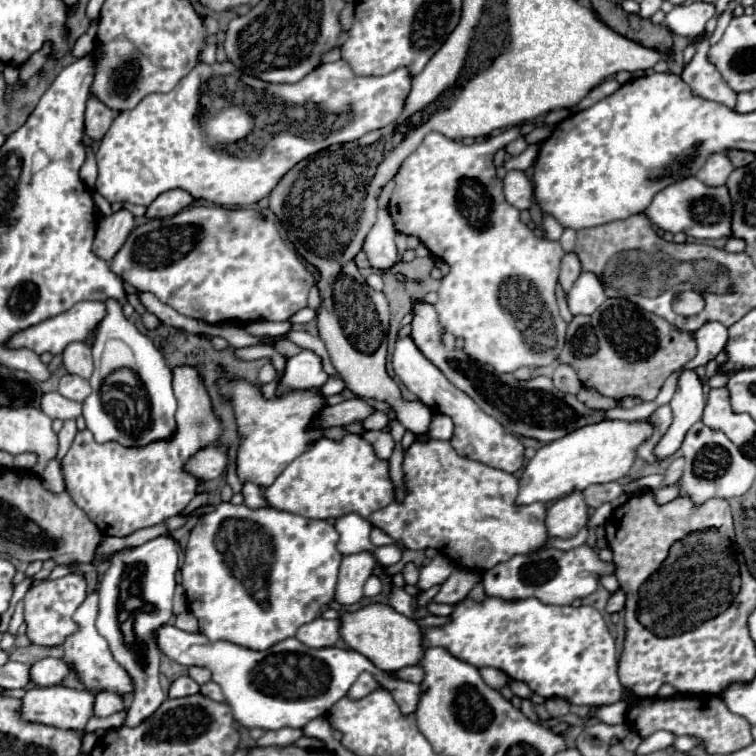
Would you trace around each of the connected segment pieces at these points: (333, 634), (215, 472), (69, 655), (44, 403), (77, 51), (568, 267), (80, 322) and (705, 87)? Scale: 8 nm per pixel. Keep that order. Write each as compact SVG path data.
M315 619L313 623L309 625L303 625L299 631L297 631L297 639L309 647L331 647L339 641L341 633L339 633L339 627L341 627L341 621L339 619Z
M219 443L219 445L211 445L201 449L189 463L187 463L187 471L191 475L195 475L199 481L209 481L209 479L217 479L219 475L223 475L227 467L227 445Z
M87 595L87 599L81 603L81 607L75 611L73 619L79 623L79 631L73 633L71 637L67 637L63 649L65 649L65 661L77 669L81 681L87 685L87 689L99 691L99 689L109 689L115 691L119 695L125 695L133 689L133 681L127 675L127 671L113 659L109 645L105 641L105 637L97 631L95 627L95 619L97 619L97 595Z
M45 393L41 399L41 411L45 411L51 419L77 419L81 415L81 403L71 401L59 393Z
M97 19L91 23L91 27L89 27L89 31L87 33L83 33L77 41L75 41L75 45L73 45L73 49L71 49L71 55L75 57L75 59L79 59L79 57L83 57L91 47L93 47L93 41L95 41L95 33L97 33Z
M567 253L563 257L561 275L559 275L559 283L561 283L561 287L563 287L565 293L569 293L569 289L573 287L573 283L577 281L579 275L581 275L581 263L577 261L577 255L575 253Z
M83 301L73 305L69 311L59 313L57 317L49 317L49 321L41 321L41 325L33 325L29 329L23 329L21 333L13 333L13 337L9 337L9 341L5 341L3 347L7 349L31 349L33 353L41 355L41 353L61 353L65 349L65 345L73 343L73 341L83 341L87 337L87 333L105 317L105 305L101 301Z
M715 16L709 21L709 27L705 29L705 37L695 45L697 53L685 65L681 77L691 87L693 95L709 99L709 101L723 103L723 105L733 109L737 93L733 89L729 89L729 85L723 81L717 67L709 61L709 37L716 28L717 20L718 18Z

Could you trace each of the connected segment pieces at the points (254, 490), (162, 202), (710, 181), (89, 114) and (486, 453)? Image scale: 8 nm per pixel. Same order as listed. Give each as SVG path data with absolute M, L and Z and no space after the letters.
M245 481L243 483L243 495L245 495L245 505L249 507L265 507L265 499L261 497L261 487L251 483L251 481Z
M173 189L173 191L165 191L161 193L149 207L145 217L147 219L161 219L161 217L171 217L175 213L179 213L183 207L187 207L193 201L193 197L181 189Z
M715 153L707 159L707 163L699 169L697 179L703 181L709 187L719 187L727 183L729 173L733 171L733 163L729 161L729 157L725 157L725 153Z
M89 97L87 101L87 111L85 111L85 133L91 141L101 141L101 137L105 137L107 129L113 123L115 113L105 107L99 99Z
M411 337L399 339L395 343L395 351L393 351L393 371L395 375L401 379L401 383L415 393L427 407L449 415L455 423L455 433L451 437L451 445L455 447L455 451L465 457L465 459L473 459L479 461L483 465L489 465L493 469L501 469L507 473L517 473L523 463L525 463L525 445L521 443L521 439L513 433L503 431L503 425L493 419L491 415L487 415L485 411L481 411L477 407L477 403L461 393L455 385L451 385L445 375L431 363L425 359L425 355L415 347Z

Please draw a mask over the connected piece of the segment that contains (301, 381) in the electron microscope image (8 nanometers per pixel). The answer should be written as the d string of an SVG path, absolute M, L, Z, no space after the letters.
M301 351L287 359L281 383L287 389L305 391L305 389L321 387L327 379L329 377L321 367L321 359L313 351Z

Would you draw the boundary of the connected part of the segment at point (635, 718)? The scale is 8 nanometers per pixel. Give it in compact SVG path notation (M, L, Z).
M677 695L671 699L639 699L639 703L627 711L627 721L631 721L631 725L639 731L641 737L649 737L659 729L673 731L675 735L695 735L703 741L707 753L727 755L753 743L749 723L743 717L731 713L723 699L719 699L717 695Z

